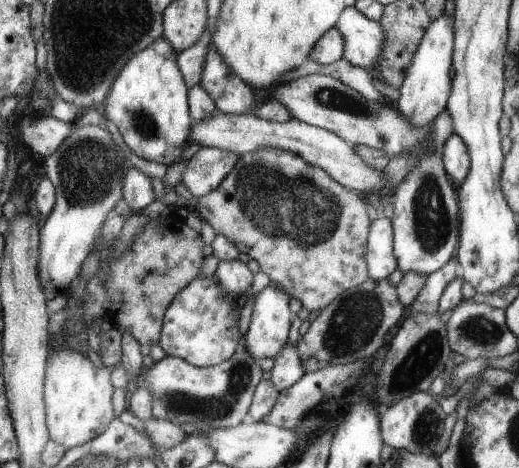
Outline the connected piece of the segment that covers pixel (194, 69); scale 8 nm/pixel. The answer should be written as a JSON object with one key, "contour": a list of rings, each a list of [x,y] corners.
{"contour":[[[206,28],[203,36],[199,38],[199,42],[195,42],[195,46],[191,46],[190,49],[178,54],[179,70],[182,70],[183,78],[186,79],[186,85],[189,88],[200,84],[205,56],[209,52],[211,42],[211,30]]]}

